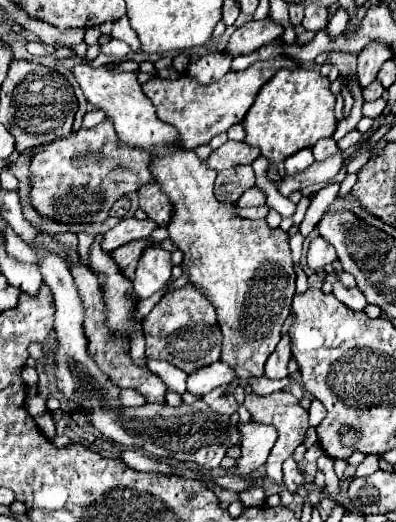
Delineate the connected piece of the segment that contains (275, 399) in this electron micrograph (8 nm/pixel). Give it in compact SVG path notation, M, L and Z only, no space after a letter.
M284 390L274 392L274 394L270 394L270 396L248 394L246 400L244 400L244 406L246 406L248 412L254 416L254 422L258 422L258 424L272 424L272 426L276 426L276 430L278 430L278 440L276 440L276 444L274 444L274 448L272 448L272 452L270 452L268 462L266 462L266 476L268 476L272 482L276 482L276 484L282 486L282 492L280 492L282 504L284 504L284 506L290 506L292 500L294 500L294 496L292 496L292 492L288 492L288 490L284 488L282 462L284 462L288 456L292 456L292 452L296 450L296 446L300 446L300 444L304 442L306 430L308 430L308 426L310 426L310 424L308 424L308 412L298 404L298 400L296 400L290 392L284 392Z

